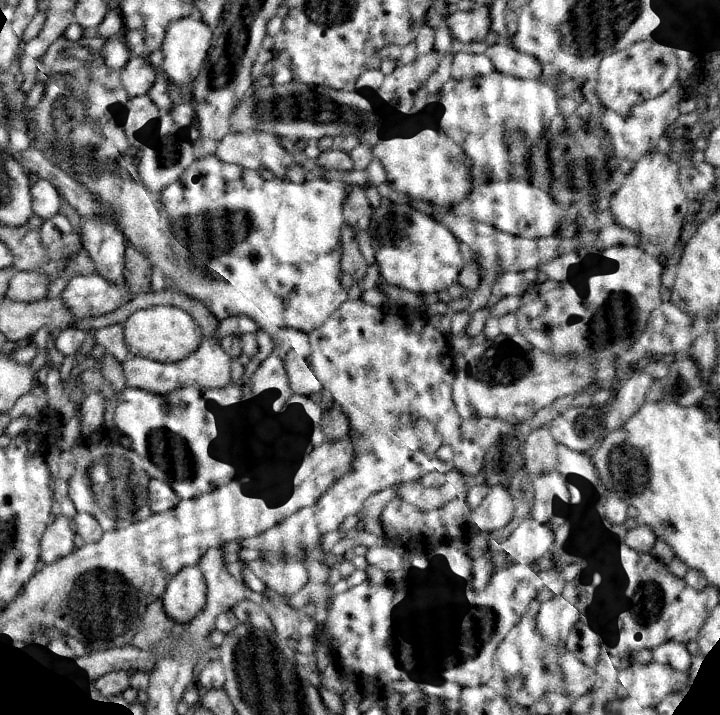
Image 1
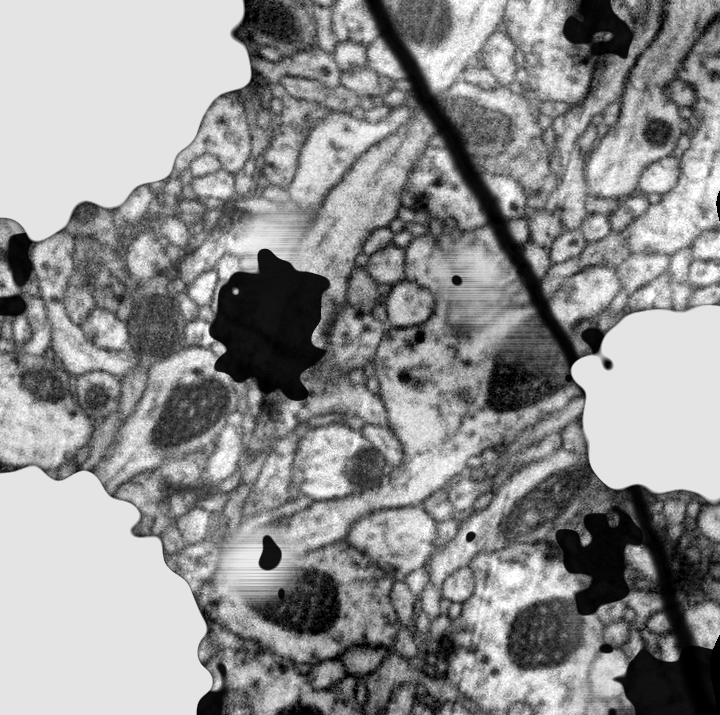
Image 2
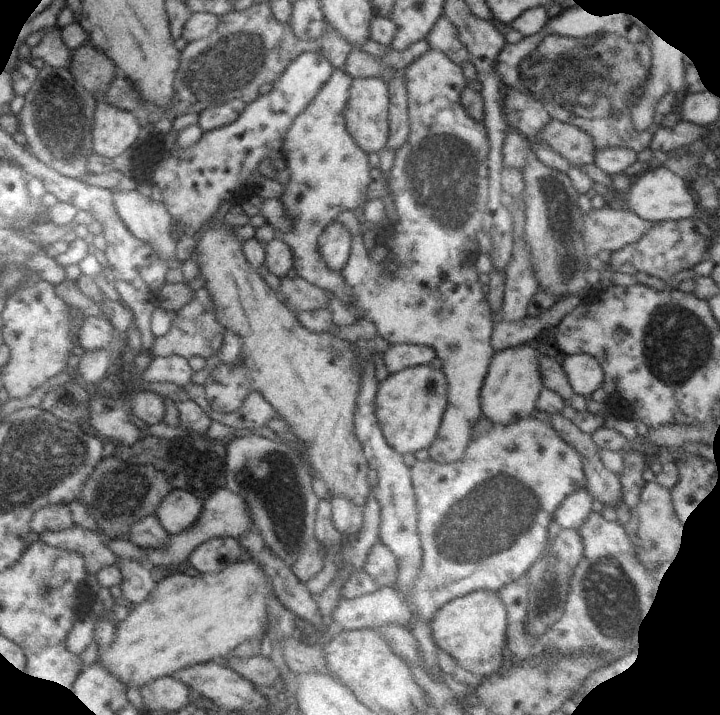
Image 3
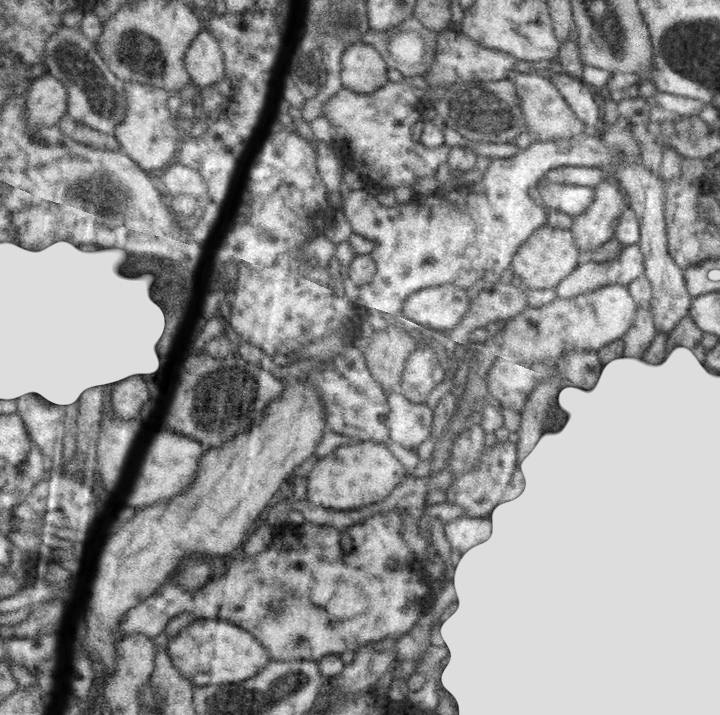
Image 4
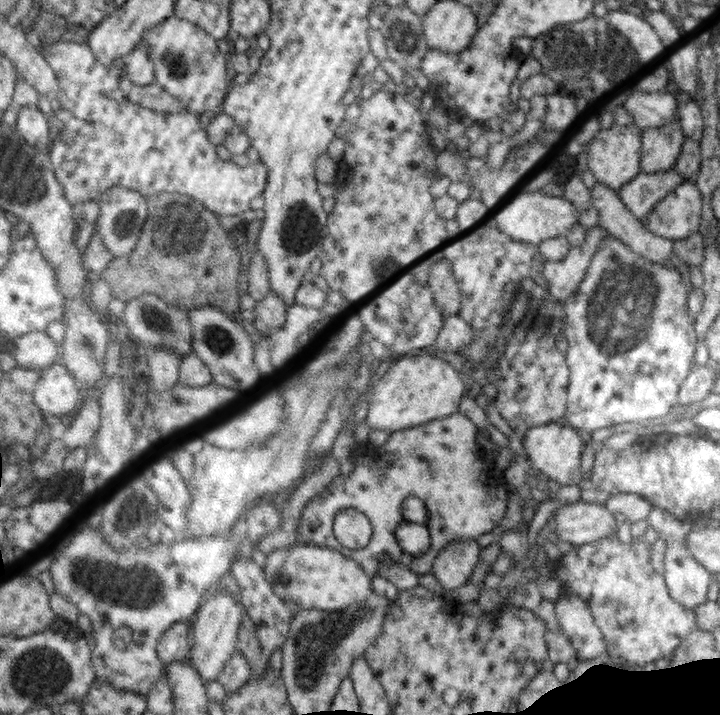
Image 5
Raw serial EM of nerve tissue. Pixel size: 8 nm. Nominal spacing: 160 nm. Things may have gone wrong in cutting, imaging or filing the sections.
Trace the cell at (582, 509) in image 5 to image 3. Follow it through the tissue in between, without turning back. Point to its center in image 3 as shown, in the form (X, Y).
(584, 374)

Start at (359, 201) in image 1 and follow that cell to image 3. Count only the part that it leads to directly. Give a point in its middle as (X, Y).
(397, 357)

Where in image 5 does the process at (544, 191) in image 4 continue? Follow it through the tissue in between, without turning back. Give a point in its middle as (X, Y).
(648, 109)

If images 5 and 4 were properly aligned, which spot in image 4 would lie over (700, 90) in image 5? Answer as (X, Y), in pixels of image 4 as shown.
(638, 191)

